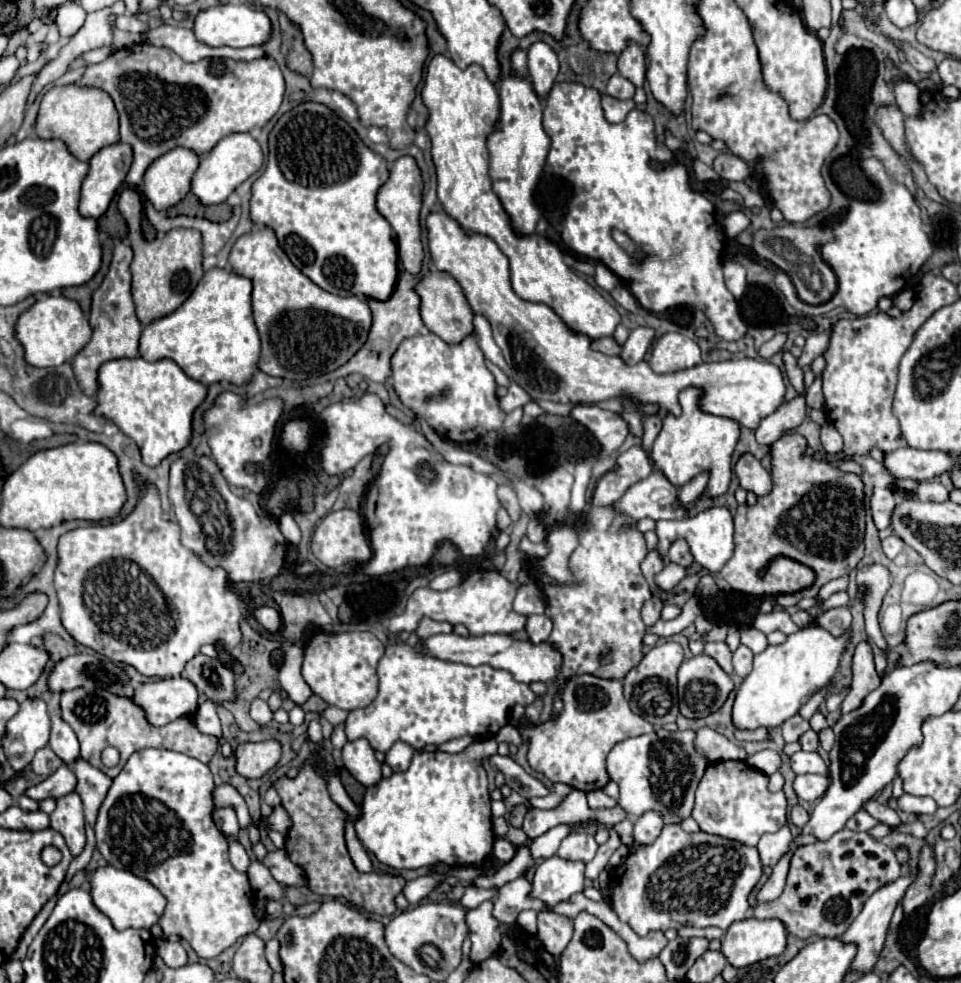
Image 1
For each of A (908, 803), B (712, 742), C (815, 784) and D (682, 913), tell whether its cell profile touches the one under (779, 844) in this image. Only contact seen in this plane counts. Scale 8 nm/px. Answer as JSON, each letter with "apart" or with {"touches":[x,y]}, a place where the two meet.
{"A":"apart","B":"apart","C":"apart","D":{"touches":[759,856]}}

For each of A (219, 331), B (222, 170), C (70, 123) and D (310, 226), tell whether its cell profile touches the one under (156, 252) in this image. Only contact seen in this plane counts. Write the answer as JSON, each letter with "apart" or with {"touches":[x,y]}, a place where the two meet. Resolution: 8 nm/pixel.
{"A":{"touches":[179,306]},"B":"apart","C":"apart","D":"apart"}

